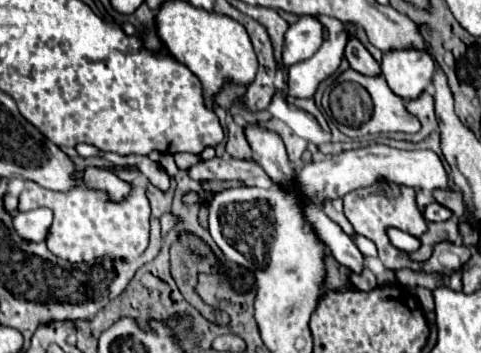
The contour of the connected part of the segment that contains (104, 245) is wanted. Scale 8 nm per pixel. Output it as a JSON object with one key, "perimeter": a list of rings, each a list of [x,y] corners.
{"perimeter":[[[76,172],[74,176],[79,183],[68,192],[49,190],[37,185],[35,181],[25,181],[17,211],[29,211],[38,207],[51,209],[53,225],[47,235],[47,247],[53,255],[71,264],[84,262],[93,266],[103,259],[113,262],[117,259],[131,261],[139,257],[149,245],[151,207],[145,189],[132,185],[127,199],[115,203],[105,191],[87,187],[81,172]]]}

